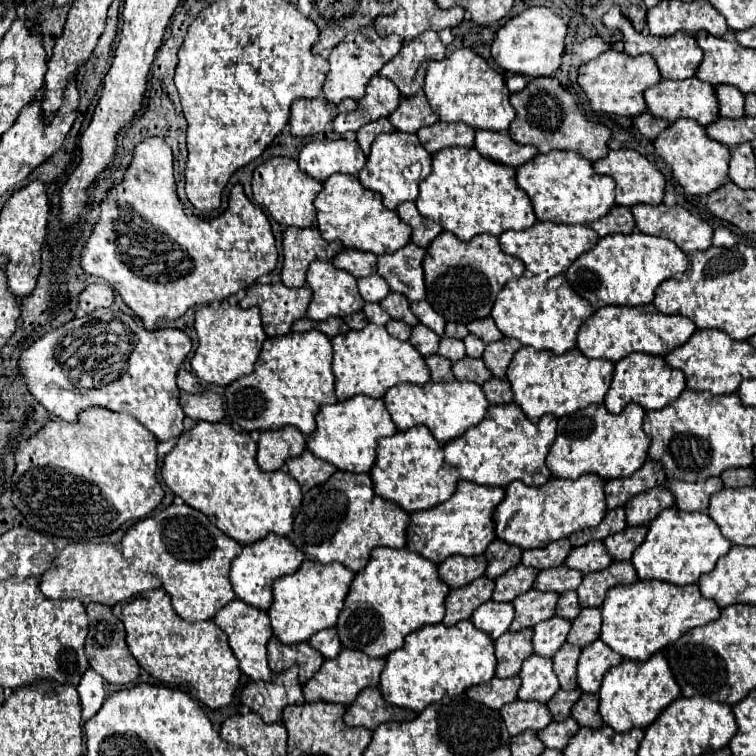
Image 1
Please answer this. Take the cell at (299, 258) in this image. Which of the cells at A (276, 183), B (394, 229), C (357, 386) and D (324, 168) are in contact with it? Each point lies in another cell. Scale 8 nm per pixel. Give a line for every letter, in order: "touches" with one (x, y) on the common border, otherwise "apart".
A: touches (299, 227)
B: touches (326, 239)
C: apart
D: apart

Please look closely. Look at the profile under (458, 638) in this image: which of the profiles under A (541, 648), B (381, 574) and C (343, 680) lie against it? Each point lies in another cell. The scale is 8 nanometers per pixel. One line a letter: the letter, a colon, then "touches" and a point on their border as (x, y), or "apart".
A: apart
B: touches (410, 633)
C: touches (381, 672)

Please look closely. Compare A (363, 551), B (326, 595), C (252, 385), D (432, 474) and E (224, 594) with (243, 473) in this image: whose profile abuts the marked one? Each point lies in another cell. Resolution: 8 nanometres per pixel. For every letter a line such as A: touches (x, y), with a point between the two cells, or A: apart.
A: touches (294, 514)
B: apart
C: touches (237, 427)
D: apart
E: touches (214, 523)

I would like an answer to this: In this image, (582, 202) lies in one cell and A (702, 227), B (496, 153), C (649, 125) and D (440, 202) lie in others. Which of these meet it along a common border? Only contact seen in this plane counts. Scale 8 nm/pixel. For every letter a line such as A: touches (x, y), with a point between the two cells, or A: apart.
A: apart
B: touches (528, 161)
C: apart
D: touches (525, 193)

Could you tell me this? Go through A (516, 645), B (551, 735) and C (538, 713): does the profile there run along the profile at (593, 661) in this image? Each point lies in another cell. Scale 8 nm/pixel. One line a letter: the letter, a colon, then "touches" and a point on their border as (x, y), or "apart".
A: apart
B: apart
C: apart

